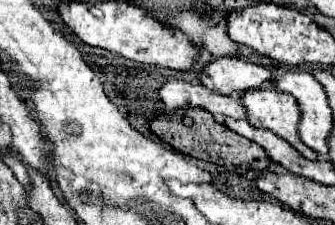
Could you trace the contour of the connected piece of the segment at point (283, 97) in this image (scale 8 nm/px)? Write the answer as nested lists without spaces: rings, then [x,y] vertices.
[[[270,86],[260,88],[258,92],[244,92],[242,102],[248,110],[248,122],[254,128],[272,130],[288,144],[292,144],[304,158],[318,160],[318,154],[298,138],[298,122],[302,112],[296,98]]]

